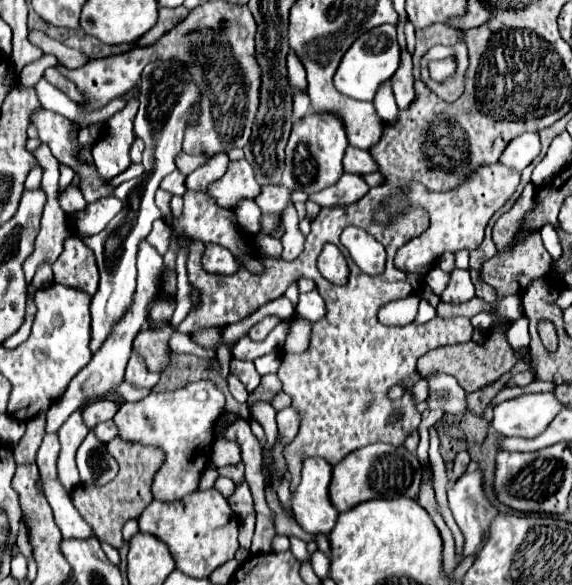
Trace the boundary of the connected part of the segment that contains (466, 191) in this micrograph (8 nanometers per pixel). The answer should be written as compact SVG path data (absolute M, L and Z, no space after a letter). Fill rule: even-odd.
M489 164L467 176L463 184L451 192L435 194L435 192L423 192L421 184L411 184L411 192L407 202L411 204L421 204L429 216L431 216L431 226L417 238L409 240L403 244L395 256L395 266L401 272L411 272L421 278L427 276L427 272L433 268L435 260L443 252L459 252L459 250L475 250L483 242L485 236L485 226L489 218L513 196L521 180L521 174L515 170L507 168L505 164Z

